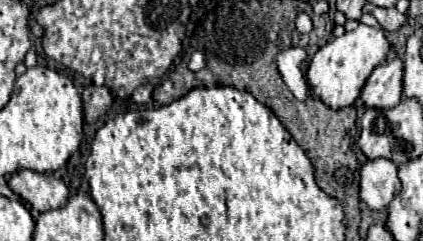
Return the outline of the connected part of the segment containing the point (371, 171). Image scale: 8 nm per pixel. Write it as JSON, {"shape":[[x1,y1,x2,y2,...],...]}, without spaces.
{"shape":[[373,159,361,167,359,197,371,209,383,209,401,191,397,165,389,159]]}

